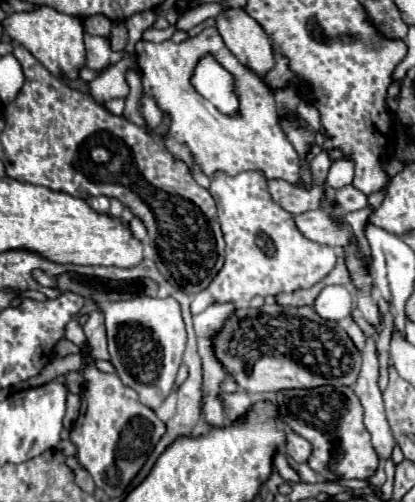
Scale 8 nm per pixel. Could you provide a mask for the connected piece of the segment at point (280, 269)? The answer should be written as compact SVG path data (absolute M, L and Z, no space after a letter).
M244 171L236 177L216 173L210 195L216 199L218 221L226 239L226 261L210 287L194 295L192 315L202 313L212 303L246 303L254 295L268 297L308 289L336 267L336 251L306 239L296 229L292 215L270 199L262 173Z

